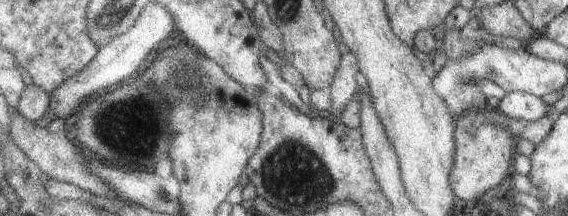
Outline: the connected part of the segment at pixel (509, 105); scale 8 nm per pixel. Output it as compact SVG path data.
M519 91L506 93L502 100L495 101L492 106L506 117L524 121L545 117L550 108L539 97Z

